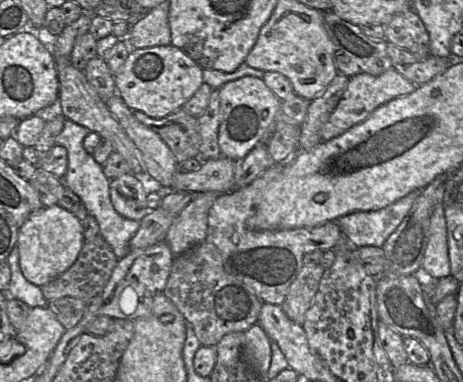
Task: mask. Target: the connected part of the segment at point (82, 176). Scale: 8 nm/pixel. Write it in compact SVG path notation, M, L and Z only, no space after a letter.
M70 119L65 120L64 128L57 137L57 143L66 148L68 153L68 169L63 177L63 184L72 190L83 201L89 215L98 222L99 234L106 240L118 260L124 258L131 251L130 240L139 229L140 222L127 219L120 215L111 201L110 182L103 172L102 165L97 163L83 145L83 141L90 130Z

